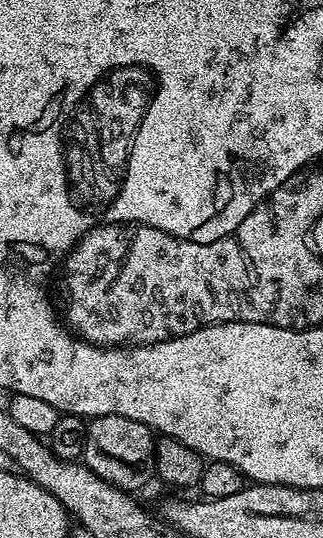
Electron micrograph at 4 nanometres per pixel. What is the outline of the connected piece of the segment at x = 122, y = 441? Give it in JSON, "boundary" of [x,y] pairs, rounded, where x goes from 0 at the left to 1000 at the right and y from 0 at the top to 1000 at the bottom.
{"boundary":[[[297,771],[269,786],[251,859],[328,898],[396,916],[452,901],[480,883],[480,818],[464,794],[437,783],[359,771]]]}

